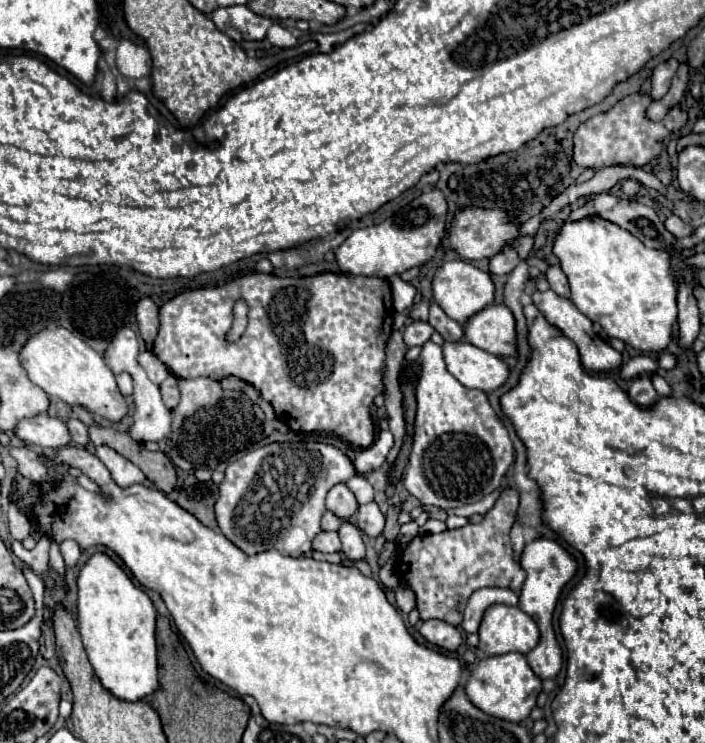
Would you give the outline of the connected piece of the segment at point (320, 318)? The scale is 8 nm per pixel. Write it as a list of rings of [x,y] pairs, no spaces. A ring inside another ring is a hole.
[[[248,273],[222,287],[192,289],[166,301],[160,307],[154,355],[180,379],[212,377],[222,381],[228,375],[240,377],[274,407],[278,419],[290,429],[302,433],[334,433],[352,447],[366,449],[376,435],[370,405],[378,393],[384,393],[382,367],[386,341],[392,333],[392,315],[390,285],[378,277],[324,273],[300,279],[280,279],[266,273]],[[236,299],[244,299],[250,313],[246,331],[232,343],[226,335],[232,327],[232,307]]]

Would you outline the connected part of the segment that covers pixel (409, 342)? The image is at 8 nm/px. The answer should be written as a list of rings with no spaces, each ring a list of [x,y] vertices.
[[[412,321],[406,325],[404,329],[404,345],[410,349],[410,347],[416,347],[416,345],[424,345],[430,335],[432,335],[432,327],[428,323],[420,323],[420,321]]]

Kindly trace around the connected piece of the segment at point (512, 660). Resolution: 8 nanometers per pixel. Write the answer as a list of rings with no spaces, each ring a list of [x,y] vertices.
[[[506,653],[506,655],[482,659],[478,665],[474,665],[472,671],[468,673],[464,689],[468,699],[480,711],[492,717],[500,717],[504,721],[520,723],[530,715],[532,707],[536,705],[536,697],[542,689],[542,681],[528,667],[526,657],[522,653]]]

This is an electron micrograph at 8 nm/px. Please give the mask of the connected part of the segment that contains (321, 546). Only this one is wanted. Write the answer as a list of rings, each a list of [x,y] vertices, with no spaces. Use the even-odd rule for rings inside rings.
[[[318,533],[316,539],[312,541],[312,549],[314,551],[322,551],[322,553],[338,553],[340,551],[340,539],[338,533]]]

